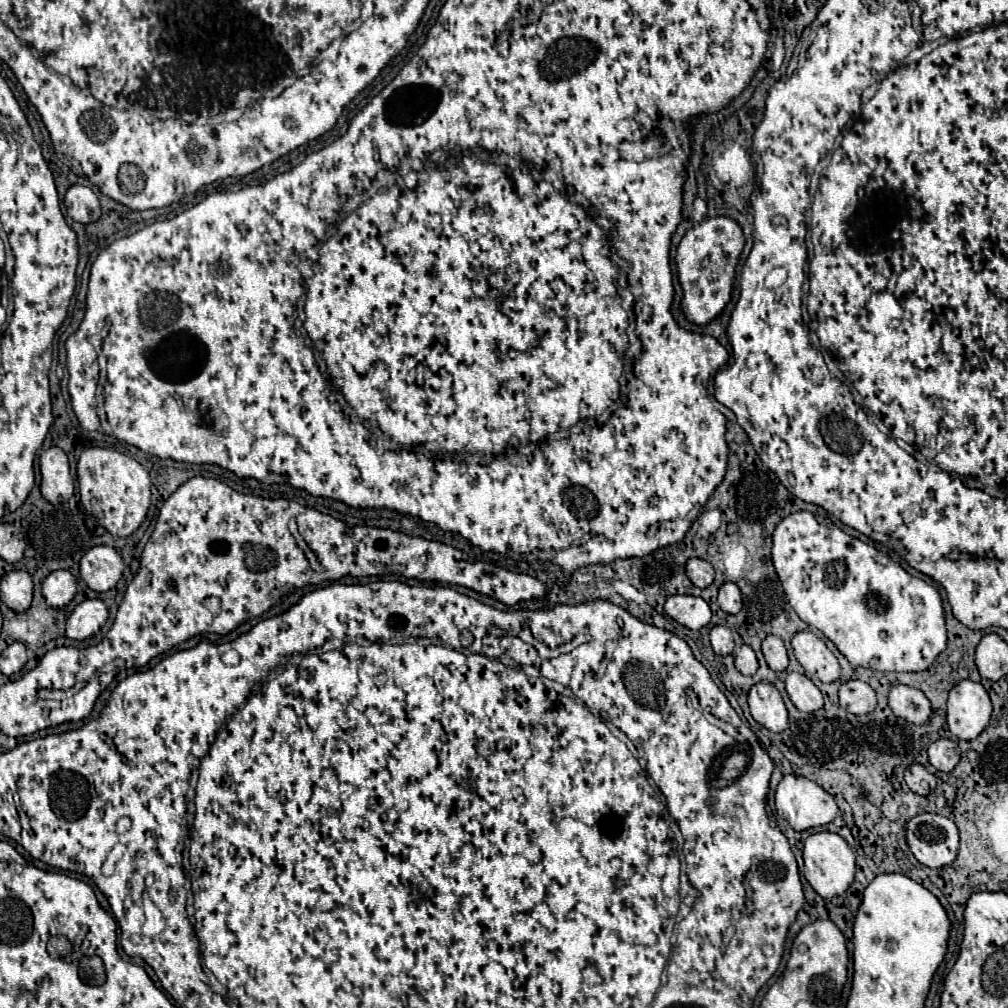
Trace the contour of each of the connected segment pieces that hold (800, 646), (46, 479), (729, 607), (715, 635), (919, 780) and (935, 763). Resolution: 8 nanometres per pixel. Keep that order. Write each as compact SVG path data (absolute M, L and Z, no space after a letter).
M810 630L798 632L792 638L792 648L794 648L794 654L796 654L798 662L802 664L804 672L810 678L816 678L824 684L836 682L840 678L840 664L838 664L836 656Z
M52 446L40 454L40 492L50 504L60 504L72 498L74 480L70 476L66 454Z
M728 582L728 584L720 586L718 606L728 614L736 614L736 612L742 610L742 596L740 596L740 590L738 590L736 584Z
M714 626L710 630L710 644L716 656L728 656L734 652L734 640L732 640L732 630L724 626Z
M914 764L914 766L906 768L904 778L906 778L908 788L910 788L912 792L920 794L920 796L928 796L928 794L932 794L932 792L936 790L936 778L934 778L934 774L932 774L928 768L924 768L924 766Z
M940 738L928 748L928 758L934 770L940 772L950 772L958 762L960 762L960 748L956 740Z

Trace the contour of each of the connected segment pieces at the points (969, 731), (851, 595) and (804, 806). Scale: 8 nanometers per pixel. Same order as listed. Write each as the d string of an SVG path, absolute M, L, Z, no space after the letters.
M972 680L958 682L948 696L946 722L958 740L974 740L988 726L992 702L982 684Z
M799 511L786 516L774 530L774 544L772 544L772 562L774 562L774 568L778 572L778 578L784 586L784 592L786 592L786 598L788 602L792 604L794 612L808 624L808 626L814 626L816 630L820 630L828 640L834 642L834 646L840 650L840 654L844 654L848 658L850 664L854 666L864 666L864 668L872 668L872 670L882 670L882 672L922 672L926 670L938 654L942 654L946 650L946 622L944 622L944 608L942 608L942 596L940 592L926 584L924 580L916 578L916 576L910 576L900 564L896 564L894 560L888 558L886 554L878 551L874 545L866 544L850 534L846 534L844 530L840 530L836 524L832 524L831 520L827 518L827 524L823 523L821 517L812 514L809 511Z
M784 776L776 788L776 812L788 824L802 832L816 826L826 826L838 814L834 798L816 782L804 776Z

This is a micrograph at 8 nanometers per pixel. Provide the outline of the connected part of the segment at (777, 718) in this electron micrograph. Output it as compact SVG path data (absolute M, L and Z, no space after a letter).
M758 682L748 694L752 718L770 732L784 732L788 726L788 710L778 688L770 682Z

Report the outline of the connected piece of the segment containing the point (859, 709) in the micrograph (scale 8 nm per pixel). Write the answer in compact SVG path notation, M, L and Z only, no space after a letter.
M850 680L840 686L840 706L856 716L868 714L876 708L876 692L862 680Z

